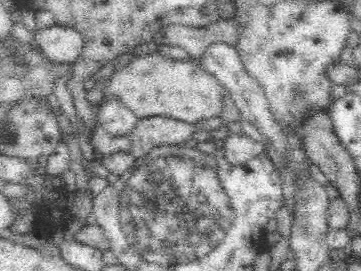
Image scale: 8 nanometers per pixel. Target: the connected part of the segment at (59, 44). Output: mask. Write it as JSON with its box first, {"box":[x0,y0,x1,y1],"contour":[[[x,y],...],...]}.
{"box":[34,26,83,64],"contour":[[[59,26],[40,28],[34,35],[44,57],[55,64],[73,64],[83,52],[83,38],[73,28]]]}

